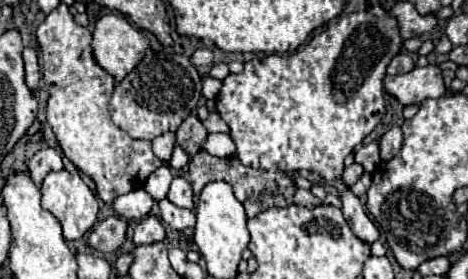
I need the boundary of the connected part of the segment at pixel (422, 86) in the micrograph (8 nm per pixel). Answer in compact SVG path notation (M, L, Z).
M429 64L425 68L417 66L411 72L399 76L387 74L383 84L385 90L393 94L403 106L421 104L427 98L441 98L445 94L443 70L435 64Z

